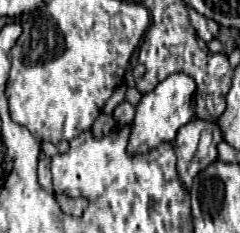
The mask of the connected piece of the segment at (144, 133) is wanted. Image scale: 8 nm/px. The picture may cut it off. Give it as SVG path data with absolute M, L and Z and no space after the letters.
M182 73L166 77L158 87L142 97L136 107L136 117L132 121L128 155L140 155L156 149L164 141L172 141L178 133L178 127L184 127L194 117L194 79Z

